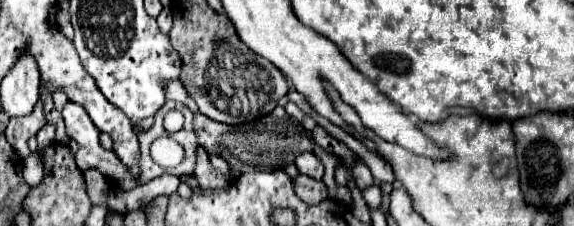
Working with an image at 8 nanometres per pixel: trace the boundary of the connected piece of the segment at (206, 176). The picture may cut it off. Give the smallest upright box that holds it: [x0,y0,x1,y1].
[194,147,230,189]

